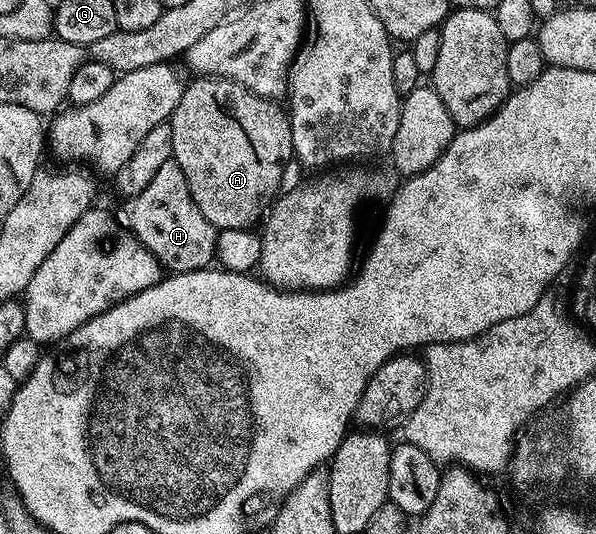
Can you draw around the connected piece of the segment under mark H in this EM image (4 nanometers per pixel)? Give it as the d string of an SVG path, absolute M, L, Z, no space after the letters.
M172 160L162 165L140 196L127 198L121 205L116 210L119 224L134 234L144 248L151 250L155 260L161 262L167 271L187 274L193 270L207 269L215 261L220 232L192 200L188 180L184 180L180 164Z

